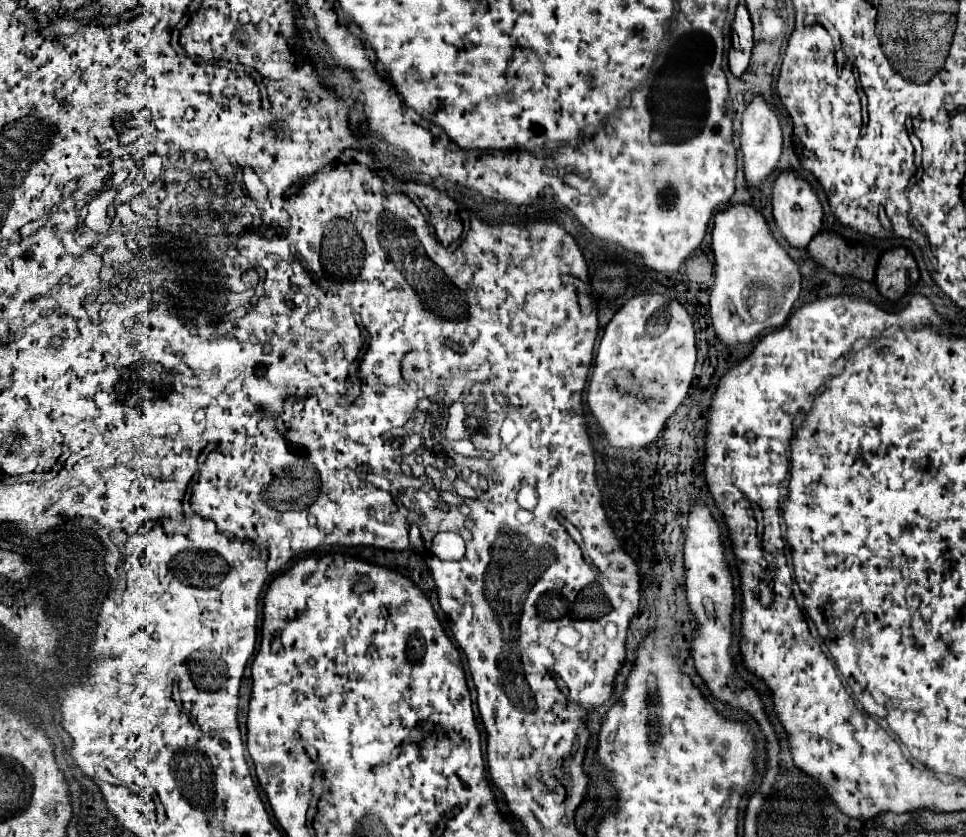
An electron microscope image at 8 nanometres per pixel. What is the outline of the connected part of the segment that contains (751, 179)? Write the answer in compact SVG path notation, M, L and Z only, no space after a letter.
M755 96L753 102L745 108L741 122L743 122L741 150L743 150L743 156L745 156L745 178L747 178L749 186L759 186L775 170L779 156L781 156L783 132L781 132L779 116L777 116L775 108L769 102L765 102L765 98Z

